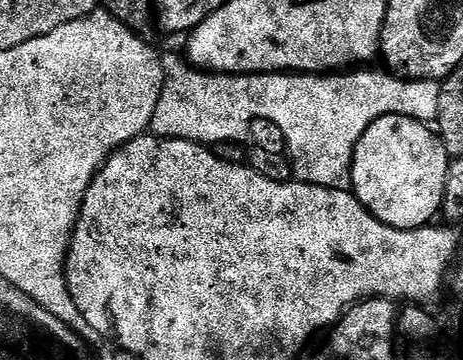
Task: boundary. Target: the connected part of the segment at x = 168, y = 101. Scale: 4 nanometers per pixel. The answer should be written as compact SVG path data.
M162 56L165 82L162 93L151 116L148 132L154 137L170 137L196 141L212 147L220 141L244 142L249 121L258 117L270 121L281 132L284 148L293 166L294 178L306 185L322 185L328 189L340 189L350 180L351 158L359 139L375 119L387 115L403 115L416 121L433 123L437 120L441 86L436 81L411 81L388 71L381 73L357 73L361 71L337 71L332 75L298 75L284 73L211 73L194 69L184 56Z

